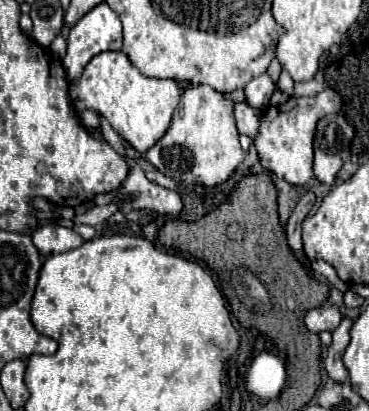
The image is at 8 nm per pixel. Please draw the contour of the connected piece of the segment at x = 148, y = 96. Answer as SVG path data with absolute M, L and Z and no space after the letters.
M101 52L85 66L81 78L69 84L69 96L79 114L83 110L99 112L123 140L139 154L145 154L167 132L181 98L181 88L175 80L143 76L123 52Z

